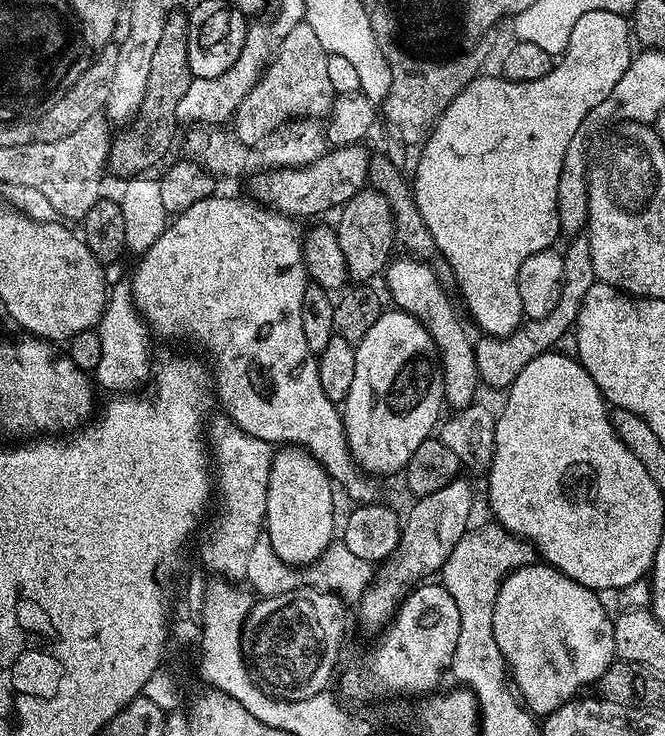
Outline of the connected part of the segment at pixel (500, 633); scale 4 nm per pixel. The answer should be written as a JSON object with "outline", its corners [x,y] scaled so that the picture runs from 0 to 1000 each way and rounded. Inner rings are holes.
{"outline":[[[795,764],[785,772],[776,772],[771,777],[764,779],[752,792],[752,800],[743,818],[743,872],[749,872],[749,883],[755,883],[755,894],[762,912],[767,914],[768,928],[779,942],[786,961],[808,974],[817,976],[827,971],[833,965],[839,965],[853,951],[877,942],[883,936],[878,935],[883,929],[895,931],[901,925],[902,917],[916,908],[922,897],[928,895],[926,879],[923,878],[923,842],[919,836],[914,838],[914,832],[902,815],[907,815],[904,806],[863,791],[863,785],[845,780],[838,772],[817,764],[808,764],[808,766]]]}

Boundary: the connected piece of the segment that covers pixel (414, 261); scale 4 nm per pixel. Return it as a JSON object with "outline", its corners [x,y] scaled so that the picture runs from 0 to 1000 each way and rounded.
{"outline":[[[632,351],[591,352],[582,360],[583,397],[600,423],[617,427],[647,454],[659,480],[659,493],[668,505],[668,533],[698,533],[698,522],[717,512],[716,476],[711,458],[704,458],[695,436],[686,431],[686,418],[662,387],[656,370]]]}

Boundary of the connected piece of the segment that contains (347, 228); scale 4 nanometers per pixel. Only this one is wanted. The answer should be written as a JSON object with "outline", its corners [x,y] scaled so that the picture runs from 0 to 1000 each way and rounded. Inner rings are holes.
{"outline":[[[549,255],[517,277],[504,300],[505,322],[520,353],[525,379],[544,386],[579,365],[585,355],[586,337],[594,327],[594,304],[589,299],[589,283],[582,269],[561,255]]]}

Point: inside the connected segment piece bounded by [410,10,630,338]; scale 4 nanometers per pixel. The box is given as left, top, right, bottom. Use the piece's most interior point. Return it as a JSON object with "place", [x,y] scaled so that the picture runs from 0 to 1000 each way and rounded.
{"place":[731,251]}

